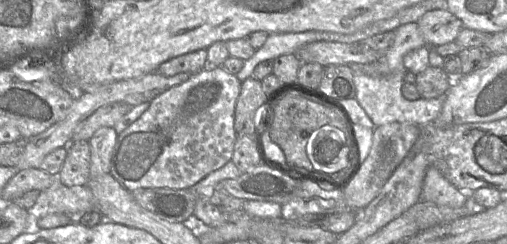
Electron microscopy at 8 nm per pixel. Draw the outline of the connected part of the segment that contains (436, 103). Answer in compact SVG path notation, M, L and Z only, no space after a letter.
M353 70L353 81L356 88L355 98L375 127L392 122L417 125L432 123L439 116L445 100L445 94L436 98L420 97L415 101L405 99L401 93L403 72L394 72L383 77L372 77Z

